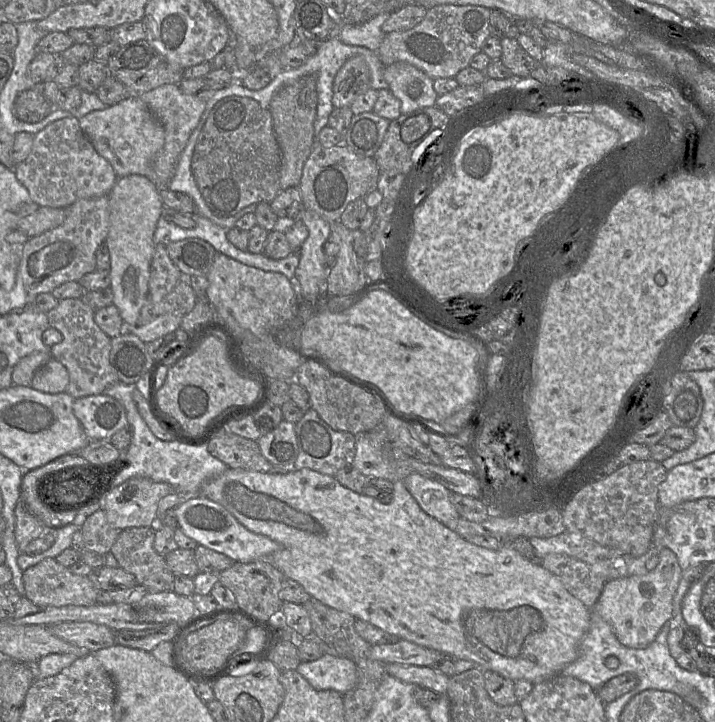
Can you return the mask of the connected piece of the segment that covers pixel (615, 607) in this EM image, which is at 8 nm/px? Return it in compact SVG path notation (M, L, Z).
M669 548L661 549L658 556L659 564L647 574L607 582L593 609L590 609L611 626L619 642L626 647L646 648L672 618L673 597L682 578L682 569Z

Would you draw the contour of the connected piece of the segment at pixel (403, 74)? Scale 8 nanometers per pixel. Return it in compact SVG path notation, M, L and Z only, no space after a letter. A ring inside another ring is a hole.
M396 62L386 66L383 75L388 89L401 102L402 114L436 105L433 79L413 65Z

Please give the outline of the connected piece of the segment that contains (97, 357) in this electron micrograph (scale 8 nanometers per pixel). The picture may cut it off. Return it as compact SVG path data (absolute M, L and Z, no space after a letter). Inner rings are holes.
M79 298L64 299L47 313L50 327L56 328L62 335L61 342L51 346L51 355L63 364L69 373L69 382L65 392L74 399L100 395L103 391L118 382L115 369L110 363L111 338L107 336L94 320L95 311Z

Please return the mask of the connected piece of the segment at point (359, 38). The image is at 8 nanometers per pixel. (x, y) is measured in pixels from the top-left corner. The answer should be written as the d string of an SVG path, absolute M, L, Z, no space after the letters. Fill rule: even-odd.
M381 13L362 24L351 24L339 19L338 38L345 44L377 51L385 37L383 23L390 13Z

